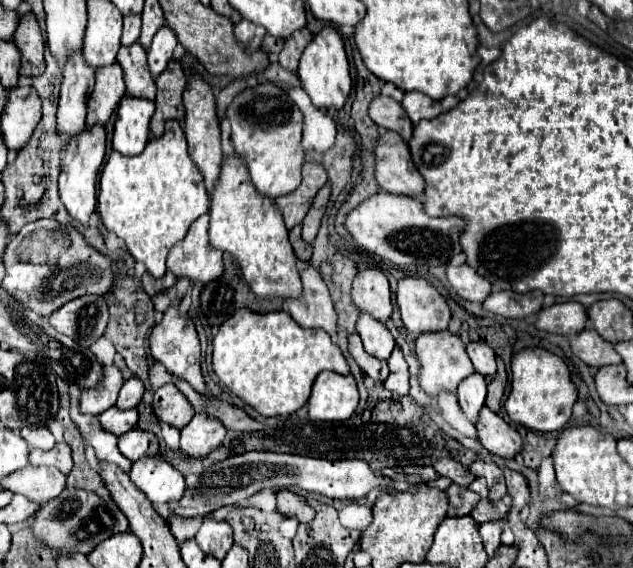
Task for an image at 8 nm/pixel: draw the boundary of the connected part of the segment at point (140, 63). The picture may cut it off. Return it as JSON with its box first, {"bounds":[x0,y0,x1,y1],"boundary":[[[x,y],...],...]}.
{"bounds":[117,43,155,99],"boundary":[[[133,43],[129,47],[121,45],[117,53],[117,61],[121,63],[123,73],[125,73],[127,95],[155,99],[155,79],[149,73],[147,53],[141,47],[141,43]]]}

